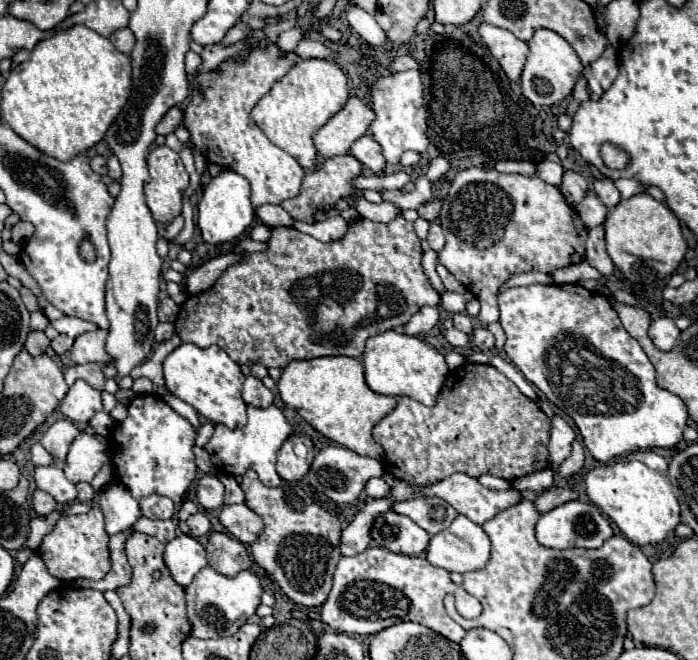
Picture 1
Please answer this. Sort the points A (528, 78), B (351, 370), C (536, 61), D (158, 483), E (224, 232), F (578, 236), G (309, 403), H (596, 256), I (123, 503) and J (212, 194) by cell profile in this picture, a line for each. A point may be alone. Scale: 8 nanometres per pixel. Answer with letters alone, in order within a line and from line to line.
A C
B G
D
E J
F
H
I

